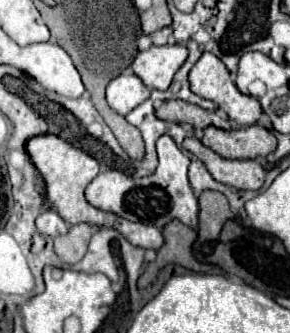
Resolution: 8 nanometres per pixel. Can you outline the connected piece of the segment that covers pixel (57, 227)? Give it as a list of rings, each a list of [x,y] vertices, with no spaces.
[[[45,210],[41,212],[41,216],[37,218],[37,228],[41,234],[45,236],[59,236],[65,234],[69,230],[69,226],[65,224],[65,220],[55,212],[55,210]]]

